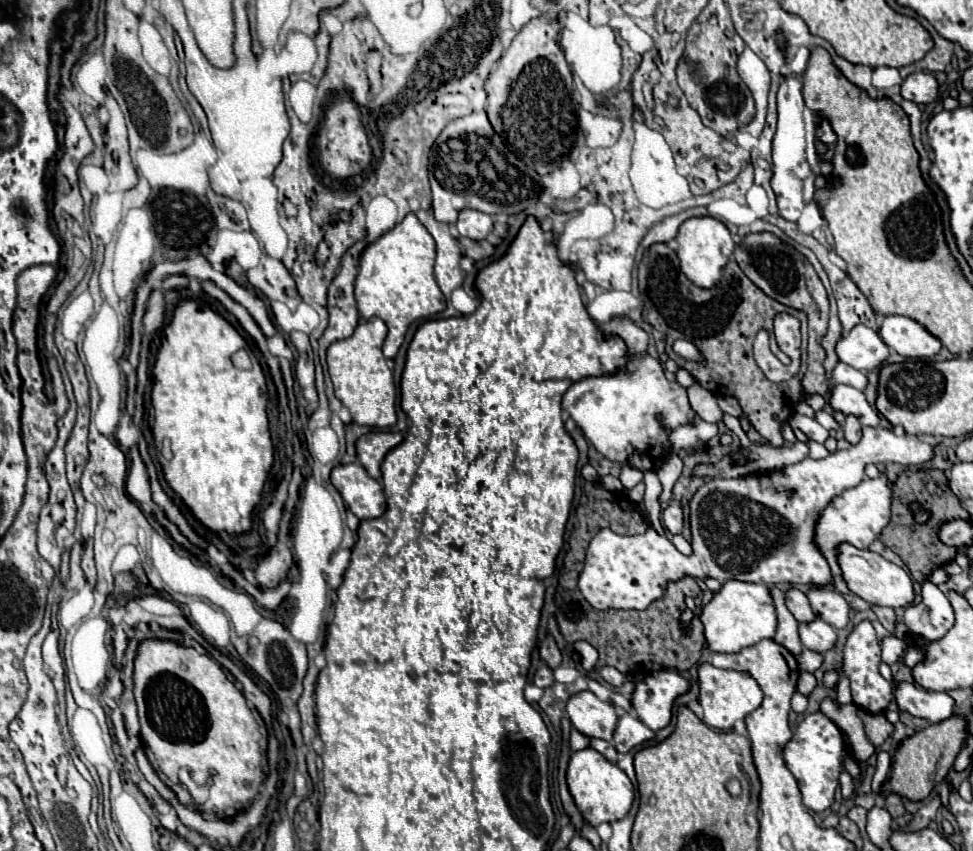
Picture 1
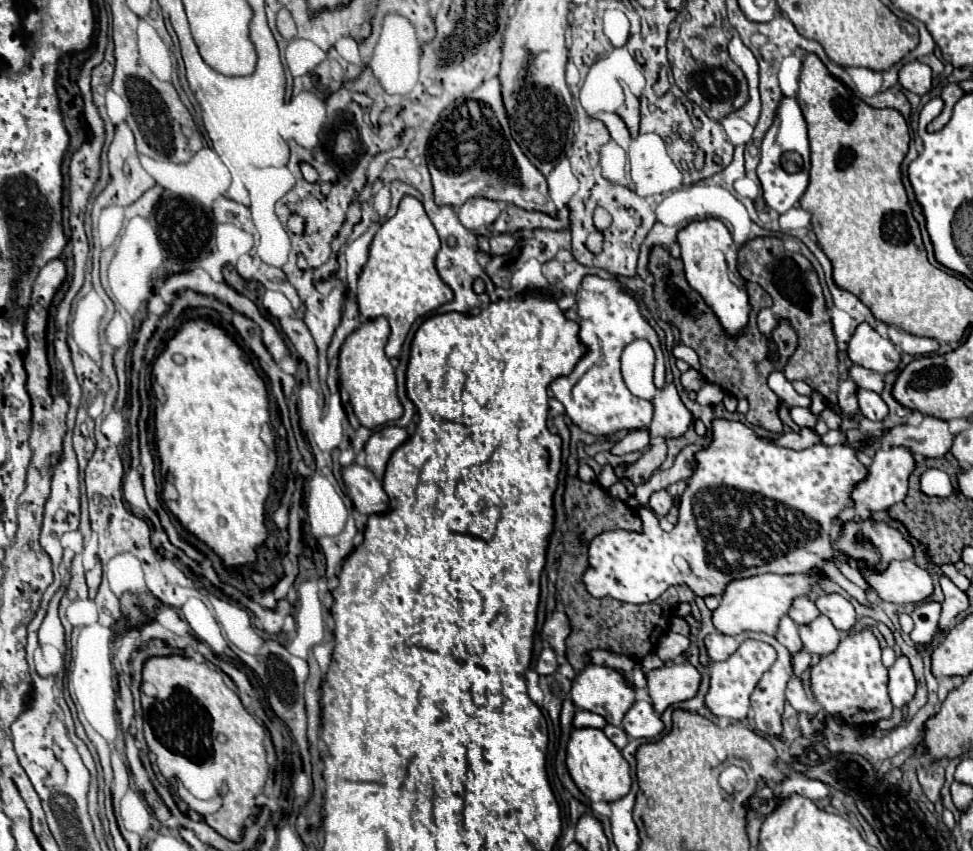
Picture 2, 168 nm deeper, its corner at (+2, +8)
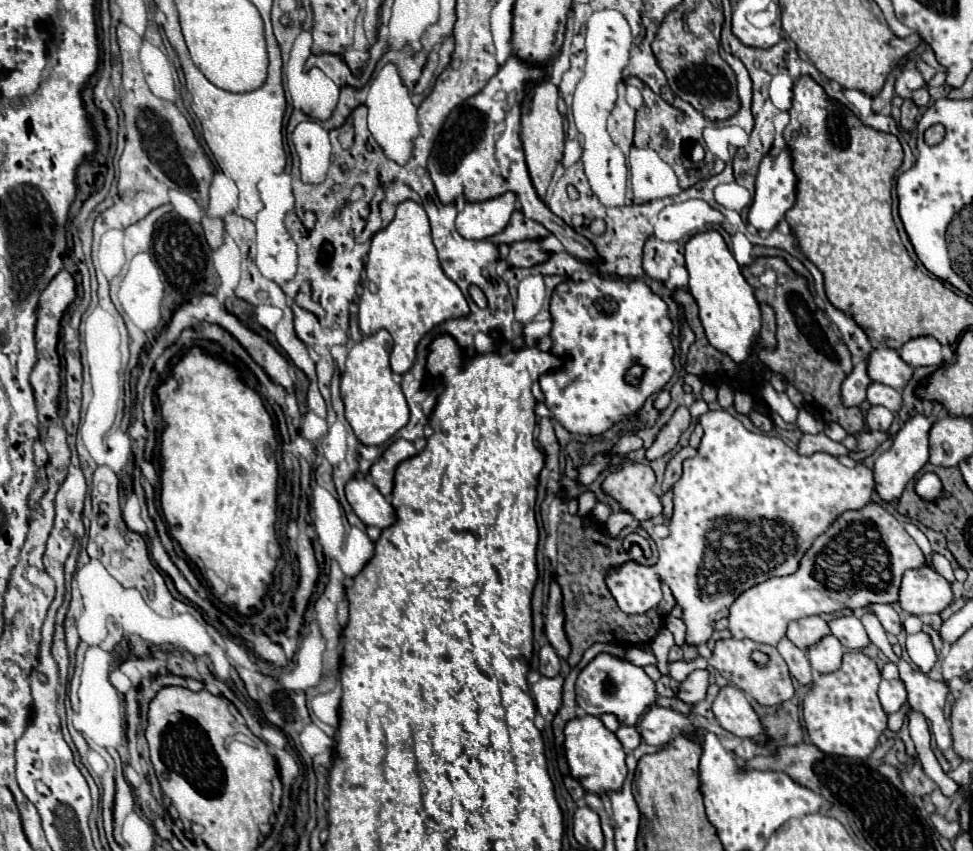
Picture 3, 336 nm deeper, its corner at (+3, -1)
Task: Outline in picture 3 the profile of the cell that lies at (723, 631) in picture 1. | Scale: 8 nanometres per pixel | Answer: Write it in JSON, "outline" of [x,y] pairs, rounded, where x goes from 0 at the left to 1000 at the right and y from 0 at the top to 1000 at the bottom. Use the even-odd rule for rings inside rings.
{"outline":[[[894,589],[886,598],[861,605],[824,652],[820,671],[806,678],[791,678],[765,694],[750,713],[748,734],[752,749],[798,760],[808,746],[810,732],[816,727],[861,720],[867,716],[892,716],[896,709],[923,709],[929,671],[948,664],[950,650],[931,626],[929,617],[904,591]]]}

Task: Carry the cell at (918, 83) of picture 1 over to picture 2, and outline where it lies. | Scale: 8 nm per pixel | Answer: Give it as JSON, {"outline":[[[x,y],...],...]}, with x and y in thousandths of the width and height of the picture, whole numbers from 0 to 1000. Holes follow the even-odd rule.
{"outline":[[[934,73],[924,82],[924,99],[945,113],[957,106],[957,80],[947,73]]]}

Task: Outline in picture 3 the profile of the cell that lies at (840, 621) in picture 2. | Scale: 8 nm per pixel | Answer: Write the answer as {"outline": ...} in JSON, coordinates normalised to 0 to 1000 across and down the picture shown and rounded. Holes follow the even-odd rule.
{"outline":[[[878,723],[855,727],[851,734],[853,734],[853,739],[855,739],[855,746],[857,746],[869,763],[888,763],[888,760],[894,756],[888,734],[886,734],[884,727],[880,727]]]}

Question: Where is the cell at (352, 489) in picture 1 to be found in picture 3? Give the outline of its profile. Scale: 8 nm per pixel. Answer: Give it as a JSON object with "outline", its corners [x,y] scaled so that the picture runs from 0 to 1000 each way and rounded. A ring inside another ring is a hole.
{"outline":[[[362,563],[356,570],[356,586],[376,617],[397,622],[407,612],[407,600],[401,589],[376,563]]]}

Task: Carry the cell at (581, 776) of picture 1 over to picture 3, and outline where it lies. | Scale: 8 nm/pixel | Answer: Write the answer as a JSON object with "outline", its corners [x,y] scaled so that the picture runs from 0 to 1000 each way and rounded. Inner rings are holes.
{"outline":[[[598,840],[590,843],[582,850],[580,857],[580,878],[582,878],[582,892],[586,899],[586,908],[590,915],[598,920],[598,925],[606,932],[617,929],[635,929],[639,925],[639,918],[643,915],[643,885],[635,866],[621,854],[617,843],[610,840]]]}

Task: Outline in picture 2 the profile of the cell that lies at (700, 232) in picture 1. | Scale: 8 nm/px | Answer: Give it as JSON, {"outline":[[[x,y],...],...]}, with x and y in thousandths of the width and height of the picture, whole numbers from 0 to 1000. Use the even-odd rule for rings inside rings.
{"outline":[[[737,256],[714,259],[698,270],[696,284],[700,289],[700,306],[704,310],[704,324],[708,334],[733,360],[741,383],[749,392],[760,392],[770,371],[770,355],[766,343],[766,329],[757,320],[757,289],[747,270],[747,266]]]}

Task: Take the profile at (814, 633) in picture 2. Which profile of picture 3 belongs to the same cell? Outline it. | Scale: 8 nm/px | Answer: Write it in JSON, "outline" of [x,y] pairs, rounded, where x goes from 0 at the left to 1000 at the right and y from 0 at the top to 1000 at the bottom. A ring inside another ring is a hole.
{"outline":[[[857,746],[847,749],[843,756],[839,756],[839,760],[830,763],[830,777],[835,786],[839,786],[841,791],[855,791],[863,786],[865,770],[867,770],[867,760]]]}

